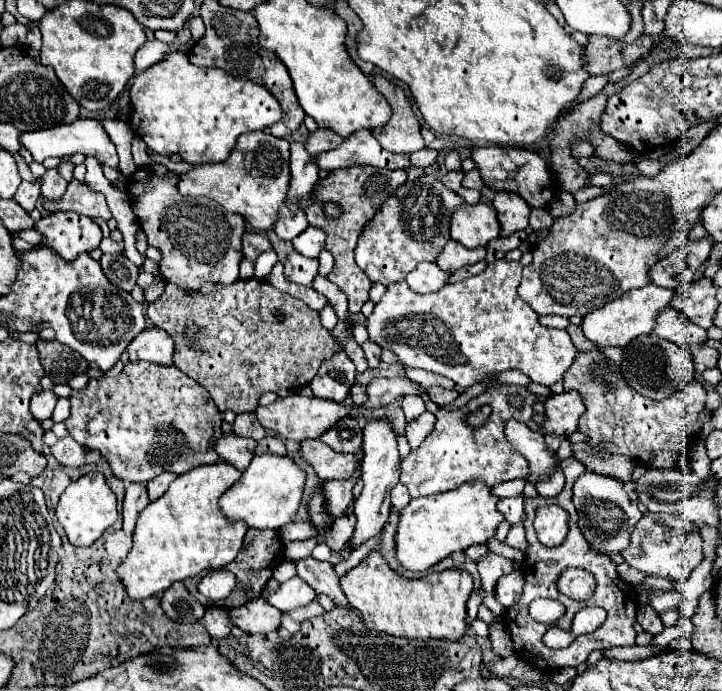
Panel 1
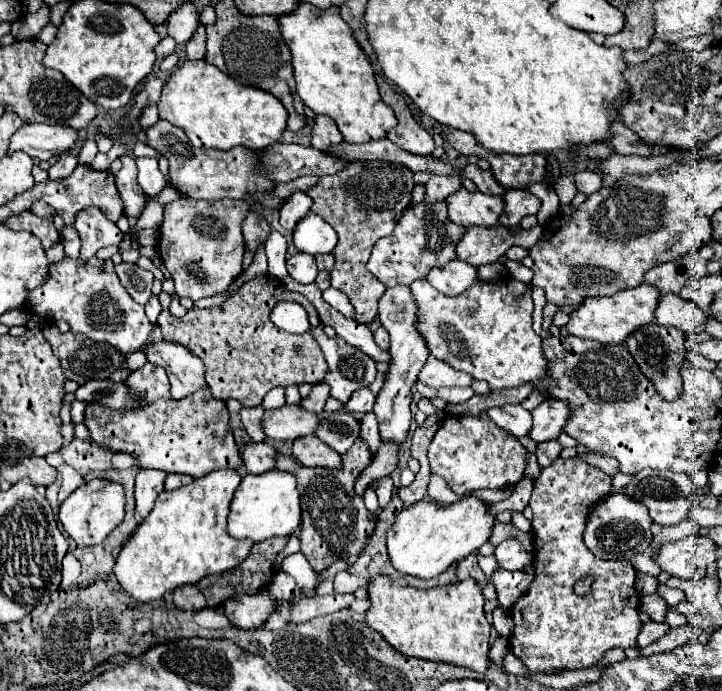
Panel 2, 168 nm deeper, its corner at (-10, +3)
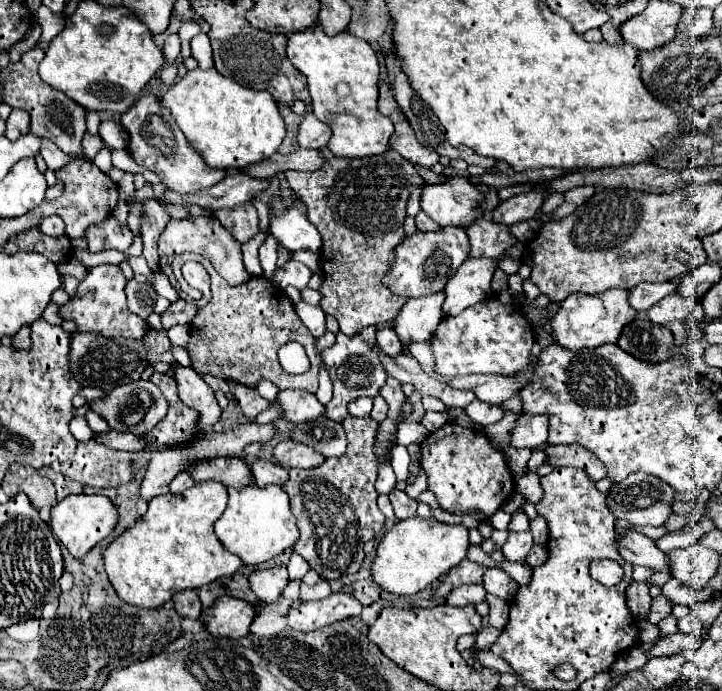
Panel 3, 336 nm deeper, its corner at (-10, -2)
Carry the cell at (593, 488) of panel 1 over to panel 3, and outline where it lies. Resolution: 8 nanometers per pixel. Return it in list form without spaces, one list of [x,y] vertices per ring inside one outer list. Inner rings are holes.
[[[627,526],[623,534],[615,532],[615,538],[619,540],[619,554],[623,556],[623,560],[631,564],[639,564],[639,566],[649,566],[655,572],[669,568],[667,554],[659,552],[655,542],[647,538],[645,534],[637,532],[635,528]]]

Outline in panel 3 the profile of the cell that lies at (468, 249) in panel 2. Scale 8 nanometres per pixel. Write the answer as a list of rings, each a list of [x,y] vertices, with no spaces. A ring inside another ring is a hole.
[[[481,218],[475,220],[473,224],[469,224],[465,228],[469,242],[471,242],[471,250],[469,250],[469,258],[491,258],[491,260],[503,260],[507,250],[513,248],[517,244],[517,238],[511,236],[509,226],[497,224],[489,218]]]

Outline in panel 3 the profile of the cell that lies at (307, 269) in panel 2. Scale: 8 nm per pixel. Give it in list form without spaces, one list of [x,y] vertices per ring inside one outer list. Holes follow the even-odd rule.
[[[289,260],[289,262],[285,262],[285,264],[277,270],[273,282],[279,284],[281,288],[285,288],[285,286],[295,286],[295,288],[303,290],[303,288],[307,288],[311,276],[313,276],[313,272],[311,272],[305,264],[295,262],[295,260]]]

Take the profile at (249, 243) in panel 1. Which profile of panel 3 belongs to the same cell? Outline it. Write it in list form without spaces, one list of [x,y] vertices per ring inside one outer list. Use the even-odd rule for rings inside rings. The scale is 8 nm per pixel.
[[[251,202],[243,204],[243,206],[235,206],[235,208],[223,208],[223,210],[215,212],[215,218],[219,218],[221,224],[241,244],[247,242],[247,240],[251,240],[259,232],[257,210],[255,210],[255,206]]]

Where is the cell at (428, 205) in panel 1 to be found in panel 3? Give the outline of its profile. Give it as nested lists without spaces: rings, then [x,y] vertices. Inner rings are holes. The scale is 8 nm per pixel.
[[[445,226],[439,232],[415,232],[405,236],[393,252],[391,268],[387,276],[383,276],[383,286],[387,286],[393,294],[411,298],[441,292],[445,282],[457,272],[457,268],[467,260],[469,238],[459,226]]]

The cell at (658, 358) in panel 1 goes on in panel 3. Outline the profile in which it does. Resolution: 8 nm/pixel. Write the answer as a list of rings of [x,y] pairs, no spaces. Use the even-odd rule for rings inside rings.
[[[645,316],[635,318],[621,334],[617,342],[625,352],[631,356],[647,362],[647,364],[661,364],[673,358],[675,340],[669,328],[657,326]]]

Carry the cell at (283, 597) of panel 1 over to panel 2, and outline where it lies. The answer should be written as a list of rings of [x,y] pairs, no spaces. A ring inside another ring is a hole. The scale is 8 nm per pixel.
[[[301,552],[293,553],[283,561],[283,571],[289,573],[299,583],[299,587],[303,589],[303,595],[313,591],[317,587],[317,583],[319,583],[315,571],[311,569],[309,561],[305,559],[305,555]]]

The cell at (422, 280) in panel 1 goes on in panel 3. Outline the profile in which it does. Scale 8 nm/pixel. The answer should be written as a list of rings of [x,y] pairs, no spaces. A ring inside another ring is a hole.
[[[471,258],[459,266],[459,270],[447,280],[443,292],[443,312],[459,314],[467,306],[491,296],[491,276],[497,262],[491,258]]]

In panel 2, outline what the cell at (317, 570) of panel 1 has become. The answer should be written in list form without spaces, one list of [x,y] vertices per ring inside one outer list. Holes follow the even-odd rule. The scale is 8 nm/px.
[[[359,437],[353,447],[341,455],[343,465],[339,469],[327,469],[327,467],[303,467],[301,463],[295,463],[291,457],[277,455],[277,469],[293,473],[297,477],[297,489],[301,497],[301,553],[307,557],[315,573],[321,573],[327,569],[333,561],[339,559],[335,553],[337,545],[355,545],[355,537],[349,537],[349,533],[339,533],[341,529],[375,529],[375,517],[367,511],[363,499],[355,493],[353,483],[359,477],[359,473],[371,465],[373,453],[369,451],[367,443]]]

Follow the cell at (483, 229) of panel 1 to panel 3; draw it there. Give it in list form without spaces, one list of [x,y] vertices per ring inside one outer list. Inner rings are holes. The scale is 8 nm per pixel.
[[[453,176],[445,184],[425,186],[421,192],[423,210],[443,226],[469,226],[483,218],[483,194],[463,176]]]

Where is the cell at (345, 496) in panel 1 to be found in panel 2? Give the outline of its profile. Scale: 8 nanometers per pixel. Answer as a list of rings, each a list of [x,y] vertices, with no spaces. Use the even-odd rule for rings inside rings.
[[[367,413],[363,419],[361,419],[361,435],[363,439],[367,439],[367,445],[369,449],[375,453],[379,449],[379,443],[381,443],[381,435],[379,435],[379,423],[377,423],[377,417],[375,413]]]

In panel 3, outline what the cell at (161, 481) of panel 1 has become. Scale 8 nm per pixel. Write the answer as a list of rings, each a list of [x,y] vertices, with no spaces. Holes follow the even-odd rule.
[[[179,472],[179,476],[175,476],[173,480],[171,480],[171,484],[169,484],[169,492],[171,494],[181,494],[183,490],[187,490],[187,488],[191,488],[195,482],[193,482],[193,478],[187,474],[187,472]]]

